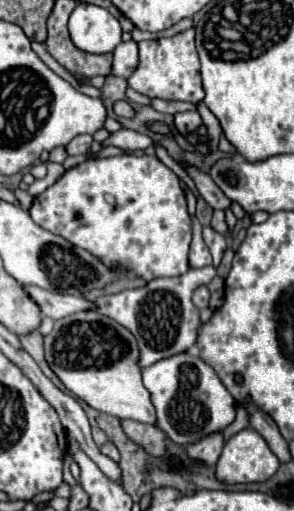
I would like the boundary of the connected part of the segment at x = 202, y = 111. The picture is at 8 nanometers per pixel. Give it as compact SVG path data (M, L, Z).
M203 103L197 105L197 111L203 120L205 129L207 129L205 137L209 137L209 149L217 149L217 143L219 143L219 137L221 137L221 127L219 127L217 117Z

